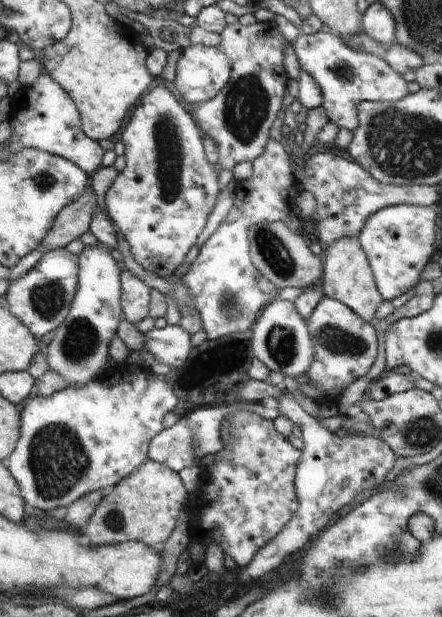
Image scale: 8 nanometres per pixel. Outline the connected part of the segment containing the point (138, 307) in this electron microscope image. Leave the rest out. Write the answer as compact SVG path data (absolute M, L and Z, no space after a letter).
M130 270L122 271L120 277L122 315L129 323L136 325L150 314L151 288Z

